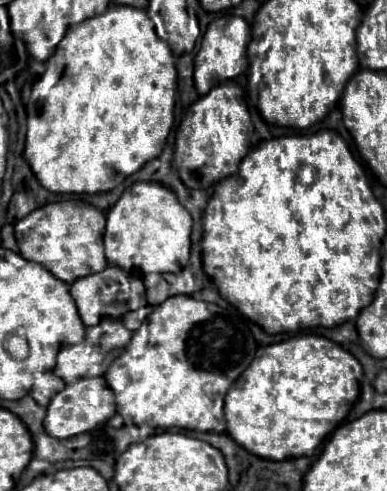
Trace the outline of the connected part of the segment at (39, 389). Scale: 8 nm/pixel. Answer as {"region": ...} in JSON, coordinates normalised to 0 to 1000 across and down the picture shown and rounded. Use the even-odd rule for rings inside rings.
{"region":[[[101,758],[90,766],[90,782],[75,802],[90,811],[90,819],[101,827],[116,831],[127,823],[127,815],[137,811],[137,802],[158,798],[163,790],[168,790],[168,778],[152,766],[142,766],[137,758]]]}

